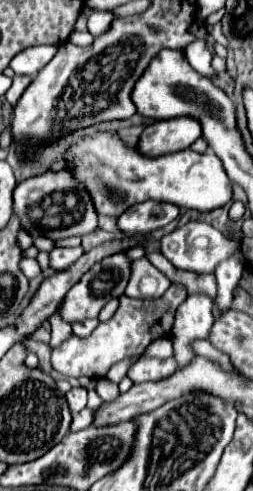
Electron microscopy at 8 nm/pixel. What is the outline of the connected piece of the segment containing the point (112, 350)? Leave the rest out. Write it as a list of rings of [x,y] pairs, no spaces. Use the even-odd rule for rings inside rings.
[[[172,282],[172,286],[156,300],[138,300],[138,298],[128,298],[128,296],[118,296],[118,310],[114,316],[100,324],[88,338],[78,338],[72,336],[66,340],[62,346],[52,350],[52,366],[60,374],[68,378],[104,378],[106,372],[120,360],[124,358],[140,358],[146,348],[160,340],[160,338],[170,338],[172,326],[174,326],[174,314],[178,306],[186,300],[186,288],[178,282]]]

